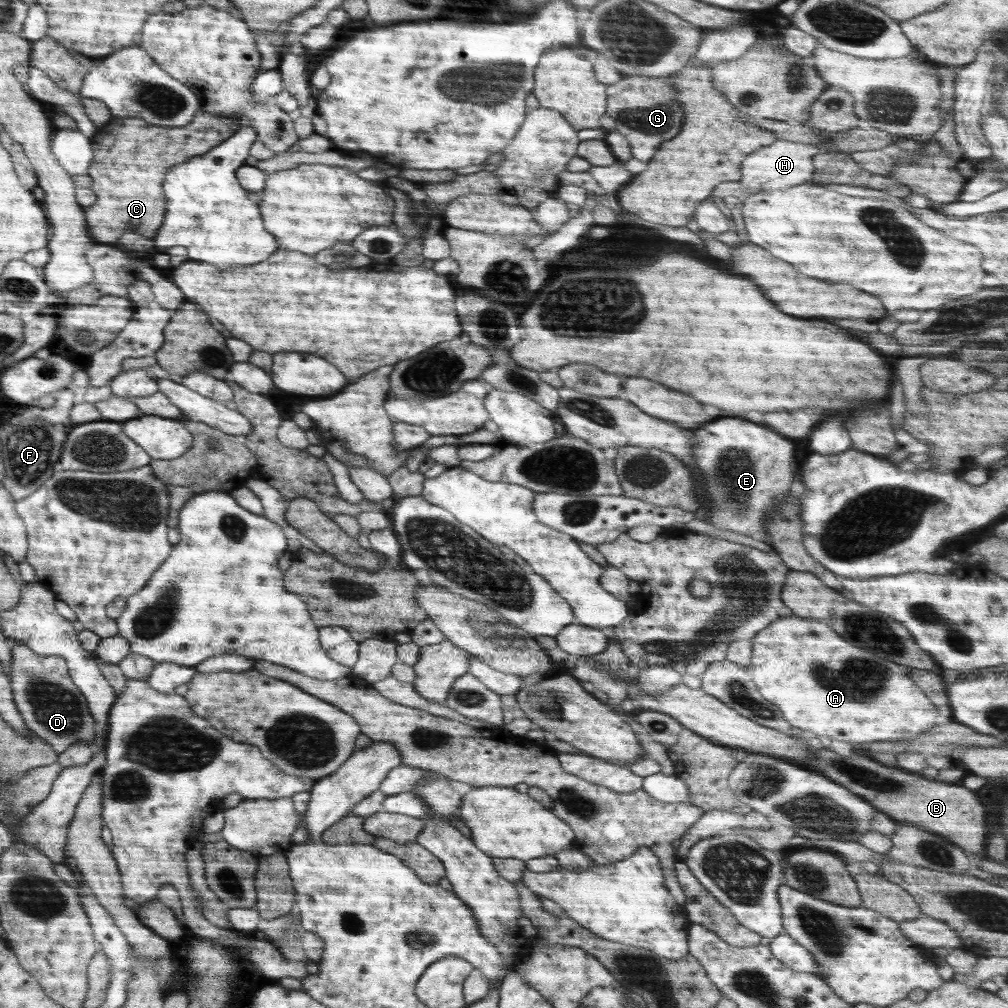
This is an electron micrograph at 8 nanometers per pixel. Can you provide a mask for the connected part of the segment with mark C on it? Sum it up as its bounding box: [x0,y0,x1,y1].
[86,110,239,242]

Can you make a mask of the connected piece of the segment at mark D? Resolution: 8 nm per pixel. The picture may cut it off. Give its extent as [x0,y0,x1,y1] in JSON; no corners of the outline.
[8,642,95,754]

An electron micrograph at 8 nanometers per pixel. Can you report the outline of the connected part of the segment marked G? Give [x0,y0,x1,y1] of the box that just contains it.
[606,76,685,162]

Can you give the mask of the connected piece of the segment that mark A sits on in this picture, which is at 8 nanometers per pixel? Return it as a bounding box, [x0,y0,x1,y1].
[747,615,939,744]

